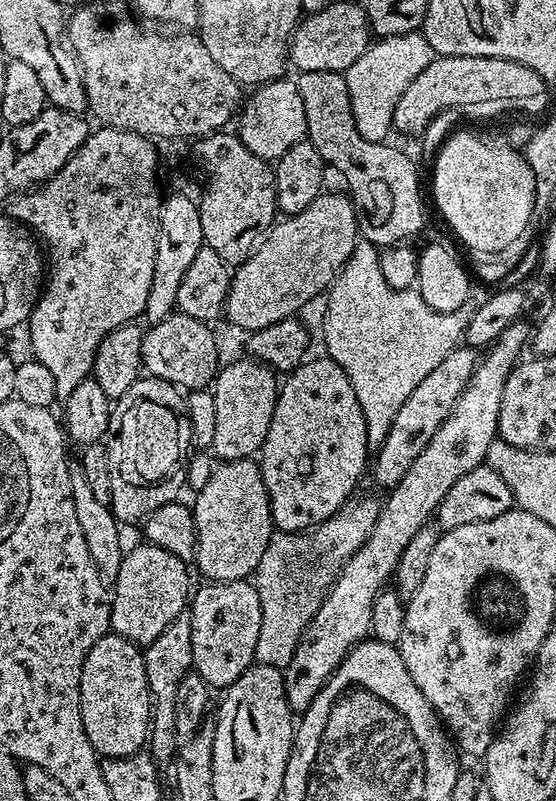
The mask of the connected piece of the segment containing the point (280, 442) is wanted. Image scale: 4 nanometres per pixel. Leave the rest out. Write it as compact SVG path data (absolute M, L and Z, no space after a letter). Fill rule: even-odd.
M305 359L283 379L279 381L272 416L258 449L258 465L268 499L271 523L279 531L298 532L328 519L349 499L352 479L363 468L365 471L370 456L370 440L368 444L365 413L360 411L360 405L356 403L356 395L346 374L332 360Z

